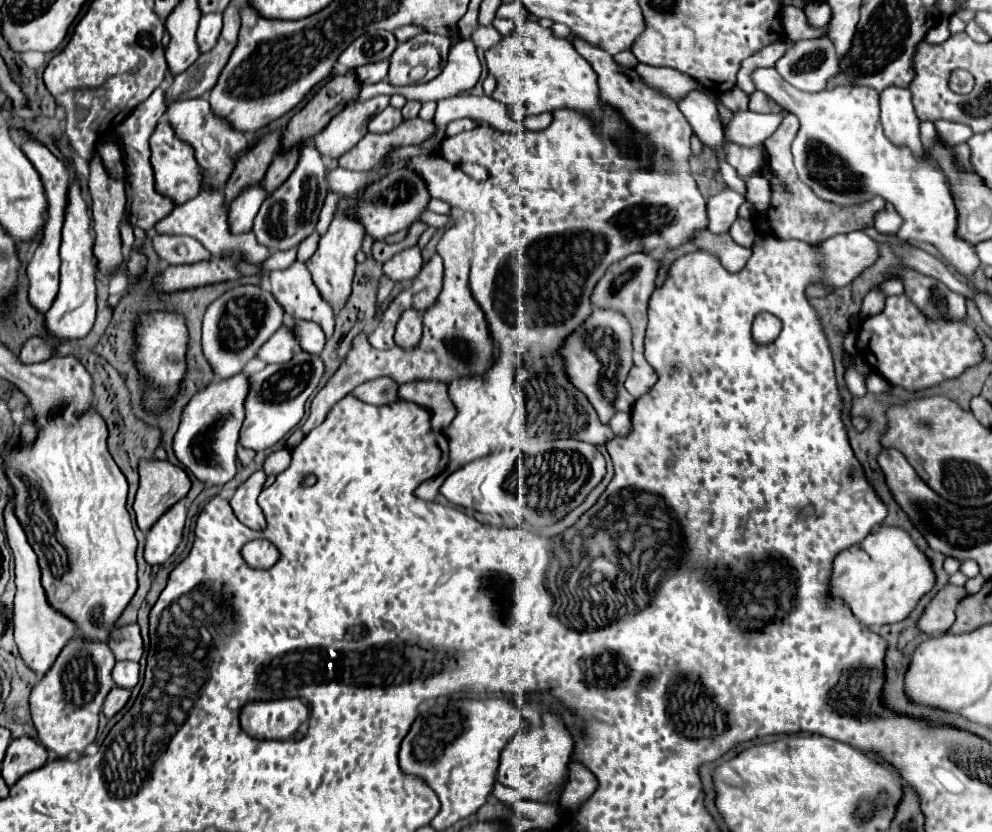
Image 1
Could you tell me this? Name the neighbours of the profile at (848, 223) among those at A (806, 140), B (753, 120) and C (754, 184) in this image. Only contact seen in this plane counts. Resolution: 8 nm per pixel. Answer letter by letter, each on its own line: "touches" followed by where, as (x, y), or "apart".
A: touches (810, 187)
B: touches (777, 128)
C: touches (770, 195)

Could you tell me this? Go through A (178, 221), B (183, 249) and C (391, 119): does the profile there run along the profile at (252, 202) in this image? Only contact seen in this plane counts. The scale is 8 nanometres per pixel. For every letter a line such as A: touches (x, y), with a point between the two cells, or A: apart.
A: touches (229, 224)
B: apart
C: apart

